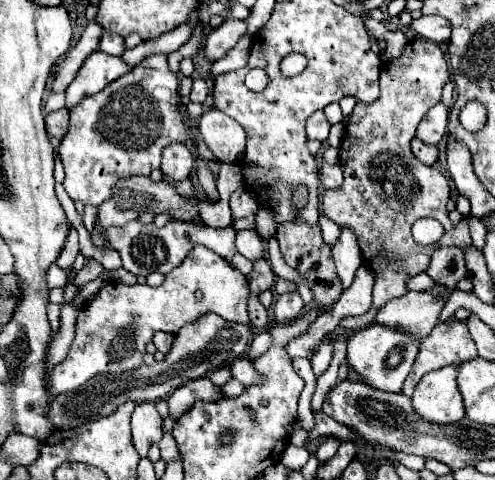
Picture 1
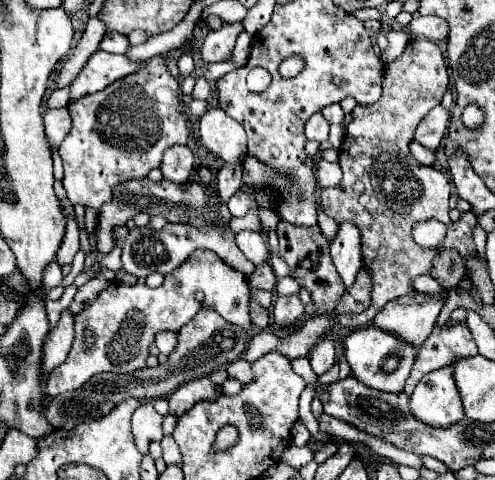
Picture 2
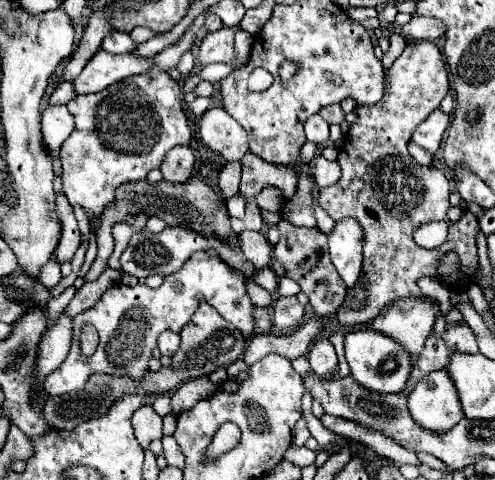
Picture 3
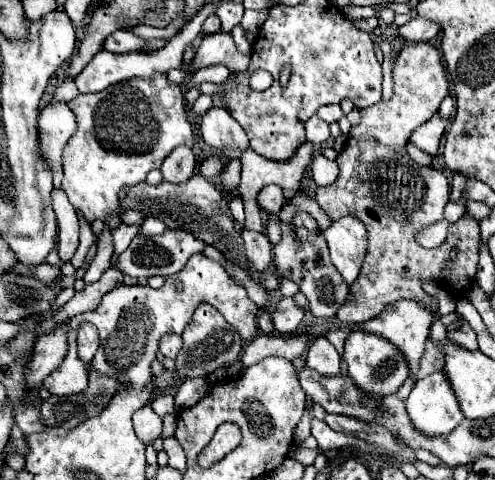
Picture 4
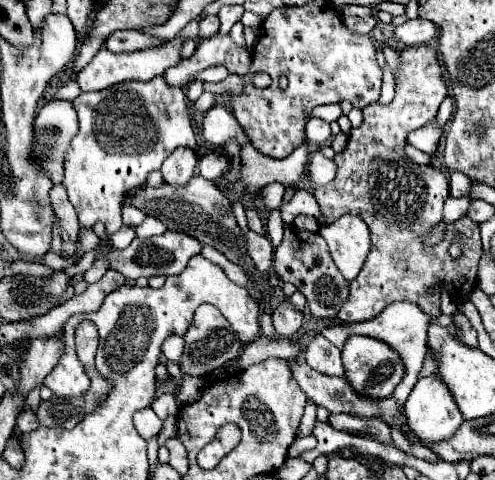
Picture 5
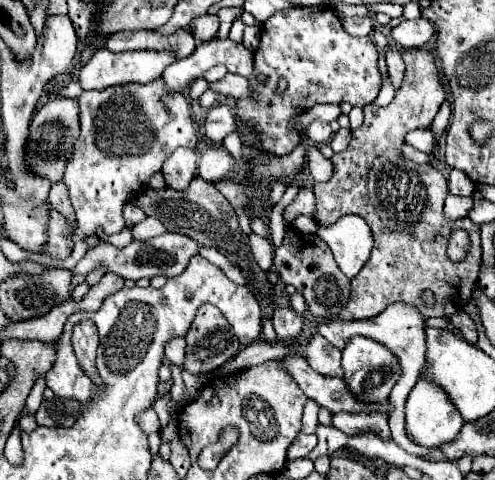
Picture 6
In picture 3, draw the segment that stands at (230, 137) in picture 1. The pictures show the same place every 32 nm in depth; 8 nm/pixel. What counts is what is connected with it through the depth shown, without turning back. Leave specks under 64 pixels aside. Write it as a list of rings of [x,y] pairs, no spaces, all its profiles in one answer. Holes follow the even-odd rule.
[[[212,106],[199,121],[201,142],[227,162],[241,161],[248,152],[246,130],[224,110]]]

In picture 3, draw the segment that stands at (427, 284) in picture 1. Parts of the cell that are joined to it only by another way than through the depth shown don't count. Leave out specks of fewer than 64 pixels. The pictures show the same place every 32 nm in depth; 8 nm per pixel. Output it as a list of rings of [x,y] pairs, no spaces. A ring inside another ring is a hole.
[[[420,278],[420,290],[424,292],[424,296],[438,300],[438,304],[442,306],[442,310],[448,314],[454,306],[450,302],[450,292],[446,290],[446,286],[442,286],[438,280],[432,278]]]

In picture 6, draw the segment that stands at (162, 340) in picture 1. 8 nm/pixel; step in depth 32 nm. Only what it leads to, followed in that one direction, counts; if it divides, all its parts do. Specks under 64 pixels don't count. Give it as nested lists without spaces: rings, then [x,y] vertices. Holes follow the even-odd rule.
[[[176,338],[176,340],[170,340],[166,348],[166,358],[178,368],[184,368],[184,346],[186,346],[184,338]]]

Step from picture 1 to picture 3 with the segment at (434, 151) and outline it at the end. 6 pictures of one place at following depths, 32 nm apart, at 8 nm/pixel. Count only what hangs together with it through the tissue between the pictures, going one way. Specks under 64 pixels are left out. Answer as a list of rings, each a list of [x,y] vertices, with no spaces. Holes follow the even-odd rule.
[[[414,142],[408,144],[408,152],[410,152],[410,156],[412,156],[418,164],[422,164],[422,166],[430,166],[430,164],[432,164],[432,156],[430,156],[426,150],[422,150],[420,146],[416,146]]]

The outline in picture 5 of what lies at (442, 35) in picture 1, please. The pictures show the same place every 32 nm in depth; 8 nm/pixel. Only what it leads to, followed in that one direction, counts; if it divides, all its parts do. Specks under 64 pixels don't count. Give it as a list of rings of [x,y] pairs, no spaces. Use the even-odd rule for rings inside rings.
[[[416,18],[416,20],[408,20],[402,26],[394,28],[394,38],[400,46],[420,46],[430,42],[436,36],[436,26],[430,20],[424,18]]]

